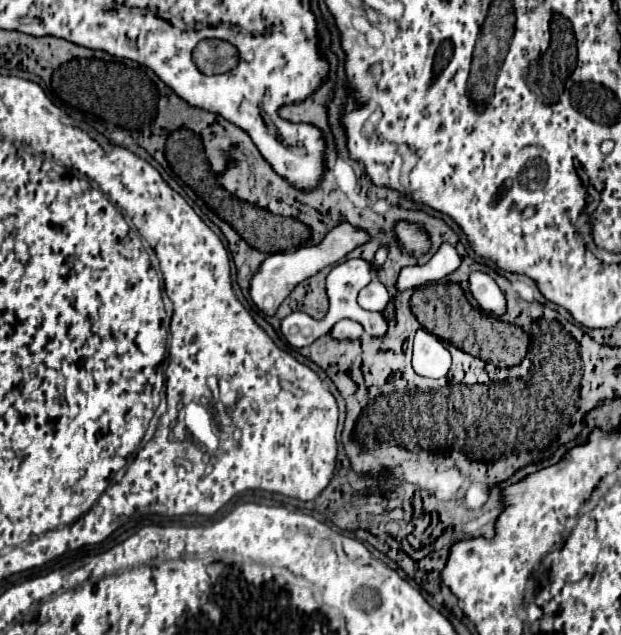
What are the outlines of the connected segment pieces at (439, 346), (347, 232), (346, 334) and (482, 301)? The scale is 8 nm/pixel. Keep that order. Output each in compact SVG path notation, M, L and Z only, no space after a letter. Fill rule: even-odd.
M419 328L413 340L413 370L427 378L441 378L449 368L451 354L445 344L425 328Z
M341 222L319 244L305 244L305 246L293 250L293 252L277 252L277 254L267 256L259 264L257 272L251 278L251 286L249 286L249 292L251 292L251 298L253 298L255 306L259 310L263 310L265 314L273 316L277 312L277 306L281 306L281 302L293 292L295 286L299 286L303 280L315 276L319 270L327 268L329 264L337 264L337 262L345 260L345 256L349 252L353 252L355 248L367 244L369 240L371 240L371 236L369 236L367 230L355 228L347 222Z
M349 319L340 320L329 332L331 338L343 338L343 342L357 342L361 340L363 333L362 325Z
M483 270L473 272L469 276L469 284L471 284L471 294L483 312L495 316L501 316L505 312L505 298L495 280L487 272Z

